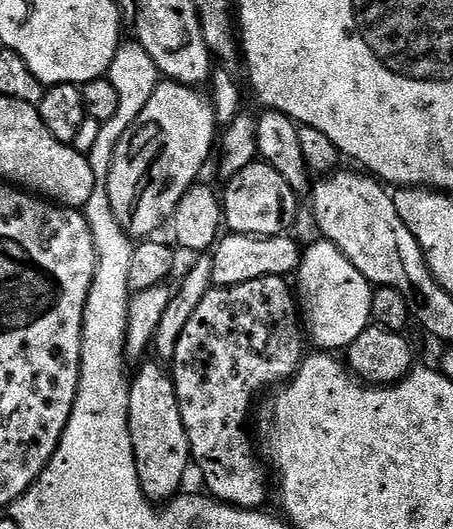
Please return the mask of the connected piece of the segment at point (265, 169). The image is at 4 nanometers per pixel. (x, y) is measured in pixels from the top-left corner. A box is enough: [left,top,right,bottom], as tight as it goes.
[222,162,300,236]

